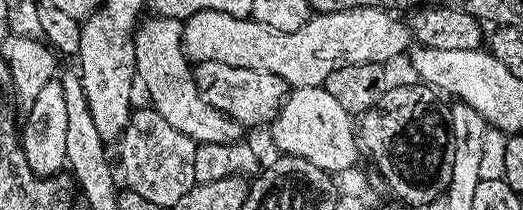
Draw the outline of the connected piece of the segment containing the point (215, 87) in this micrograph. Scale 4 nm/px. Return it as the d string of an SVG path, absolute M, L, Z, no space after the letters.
M204 61L194 63L192 67L198 93L208 105L222 111L230 119L235 119L243 128L262 127L274 122L286 102L288 88L280 77L267 71L256 69L240 69L232 65L224 65L220 61Z

